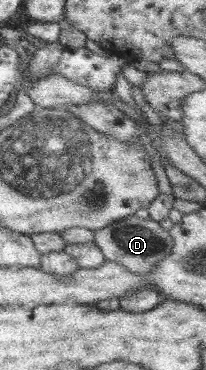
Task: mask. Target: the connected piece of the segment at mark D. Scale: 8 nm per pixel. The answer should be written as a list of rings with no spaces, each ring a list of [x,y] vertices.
[[[135,215],[93,233],[93,242],[101,249],[106,260],[120,264],[129,272],[140,276],[150,273],[173,249],[173,241],[168,230],[164,230],[156,221],[140,219]]]

